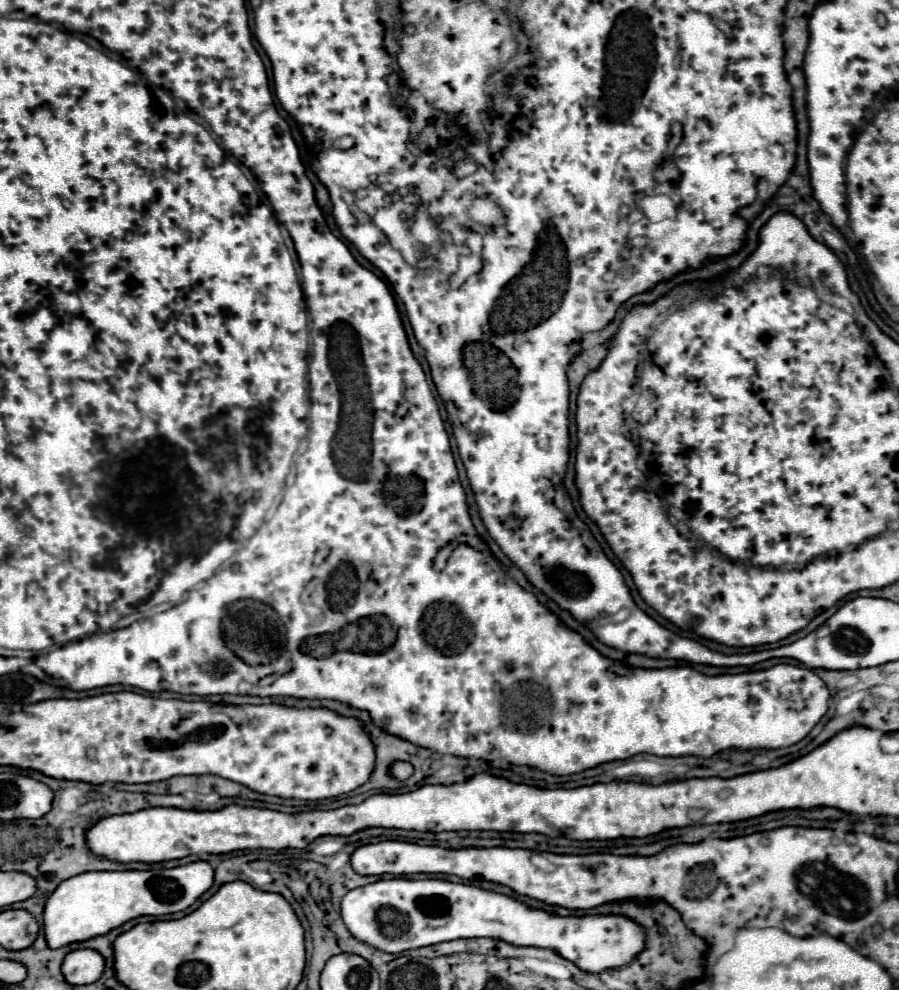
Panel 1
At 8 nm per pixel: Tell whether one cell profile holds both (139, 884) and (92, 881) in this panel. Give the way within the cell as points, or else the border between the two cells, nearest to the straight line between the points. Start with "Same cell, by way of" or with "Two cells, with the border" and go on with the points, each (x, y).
Same cell, by way of (116, 882)

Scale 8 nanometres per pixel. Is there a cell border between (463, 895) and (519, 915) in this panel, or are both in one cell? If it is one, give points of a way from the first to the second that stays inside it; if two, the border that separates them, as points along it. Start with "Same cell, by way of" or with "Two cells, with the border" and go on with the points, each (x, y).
Same cell, by way of (504, 906)

